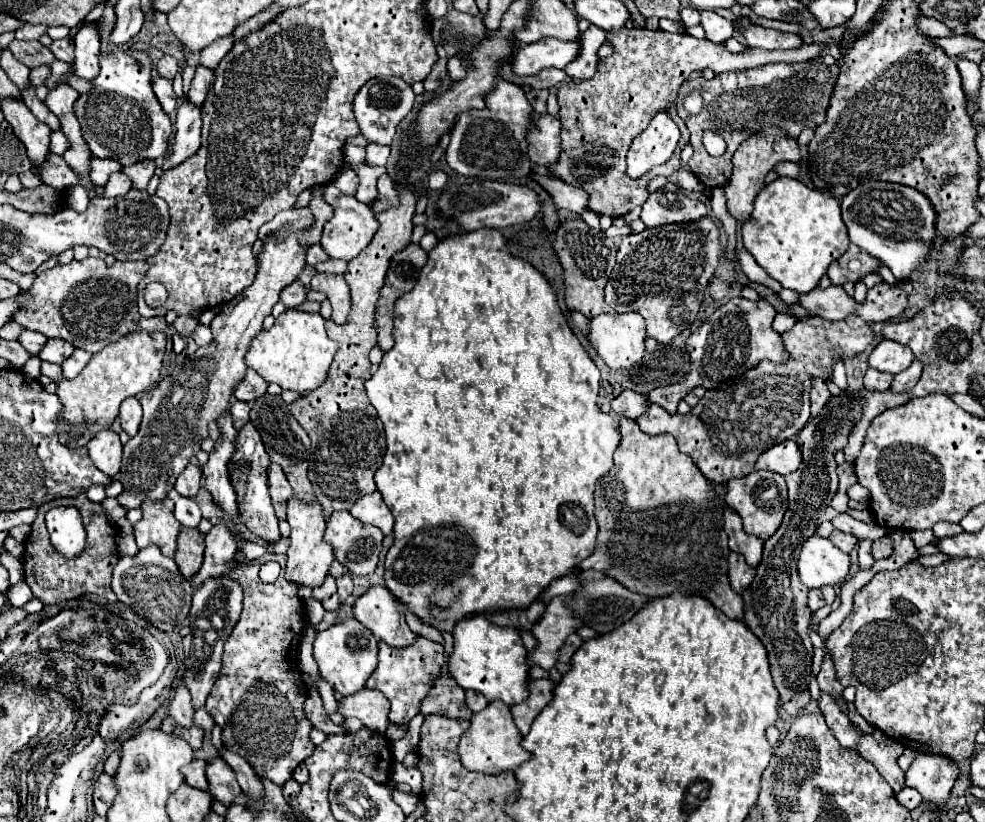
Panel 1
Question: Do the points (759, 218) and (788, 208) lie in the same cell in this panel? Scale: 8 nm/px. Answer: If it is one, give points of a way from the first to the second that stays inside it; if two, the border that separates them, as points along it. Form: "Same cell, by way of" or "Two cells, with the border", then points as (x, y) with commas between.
Same cell, by way of (773, 218)

